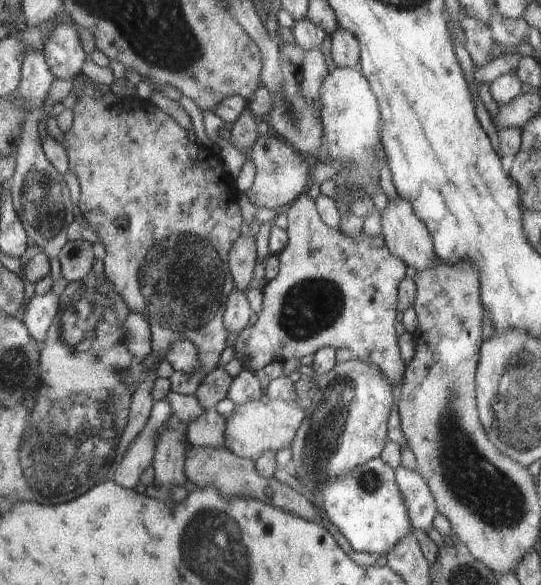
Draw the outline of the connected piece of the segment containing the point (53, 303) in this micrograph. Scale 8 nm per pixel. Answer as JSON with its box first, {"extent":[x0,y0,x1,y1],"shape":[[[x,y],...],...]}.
{"extent":[24,290,62,344],"shape":[[[52,290],[42,296],[33,296],[28,303],[26,316],[24,317],[26,326],[31,335],[44,344],[54,323],[59,319],[62,299],[61,296]]]}

